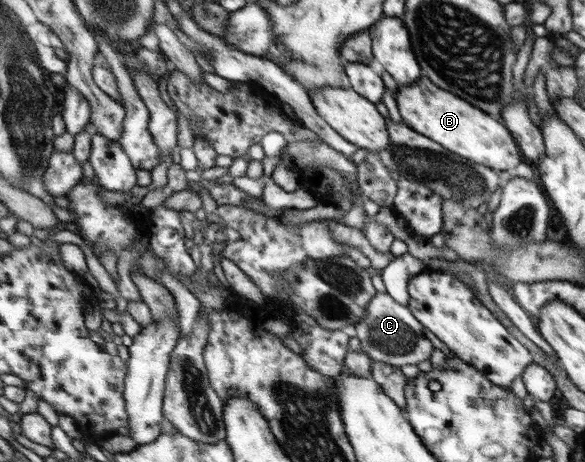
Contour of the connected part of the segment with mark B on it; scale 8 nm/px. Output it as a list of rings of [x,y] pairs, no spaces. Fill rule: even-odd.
[[[423,78],[413,86],[400,85],[395,98],[403,124],[438,142],[446,150],[495,171],[509,170],[513,173],[515,166],[521,162],[521,152],[503,124],[495,122],[491,116],[487,116],[467,100],[461,100],[459,96],[437,88],[433,82],[425,84]]]

